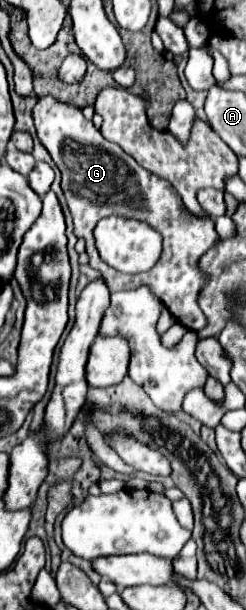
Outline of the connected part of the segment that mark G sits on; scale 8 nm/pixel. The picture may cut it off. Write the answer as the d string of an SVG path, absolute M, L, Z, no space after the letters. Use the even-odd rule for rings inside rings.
M43 95L33 107L33 121L39 141L61 171L61 189L73 217L73 233L77 239L85 239L91 269L101 273L101 279L111 291L129 291L147 285L167 305L171 315L179 319L177 323L181 323L189 331L203 329L207 321L197 303L197 297L201 293L201 287L205 285L205 275L197 269L197 259L219 239L213 221L191 215L169 181L149 173L117 143L107 141L101 131L83 117L79 107L61 103L51 95ZM105 215L133 217L161 233L163 251L151 271L139 275L123 275L115 269L105 269L103 261L99 261L93 241L93 227Z

